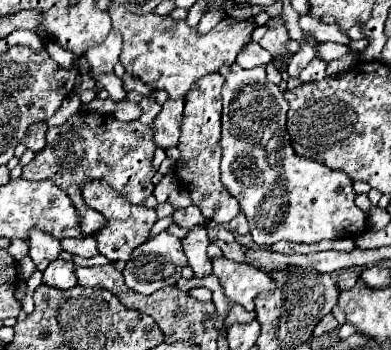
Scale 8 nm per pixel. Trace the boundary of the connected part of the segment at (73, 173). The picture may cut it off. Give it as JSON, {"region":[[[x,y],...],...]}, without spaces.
{"region":[[[148,97],[140,101],[140,109],[142,115],[128,123],[118,121],[112,115],[78,111],[64,125],[48,129],[46,147],[22,169],[24,179],[52,179],[60,189],[68,193],[78,209],[82,233],[86,235],[96,233],[94,229],[102,229],[102,225],[106,225],[106,217],[102,217],[102,213],[94,209],[86,209],[86,203],[82,201],[82,185],[86,185],[86,181],[102,181],[110,185],[120,197],[124,197],[132,205],[144,205],[154,191],[154,117],[160,113],[160,105],[154,97]]]}

